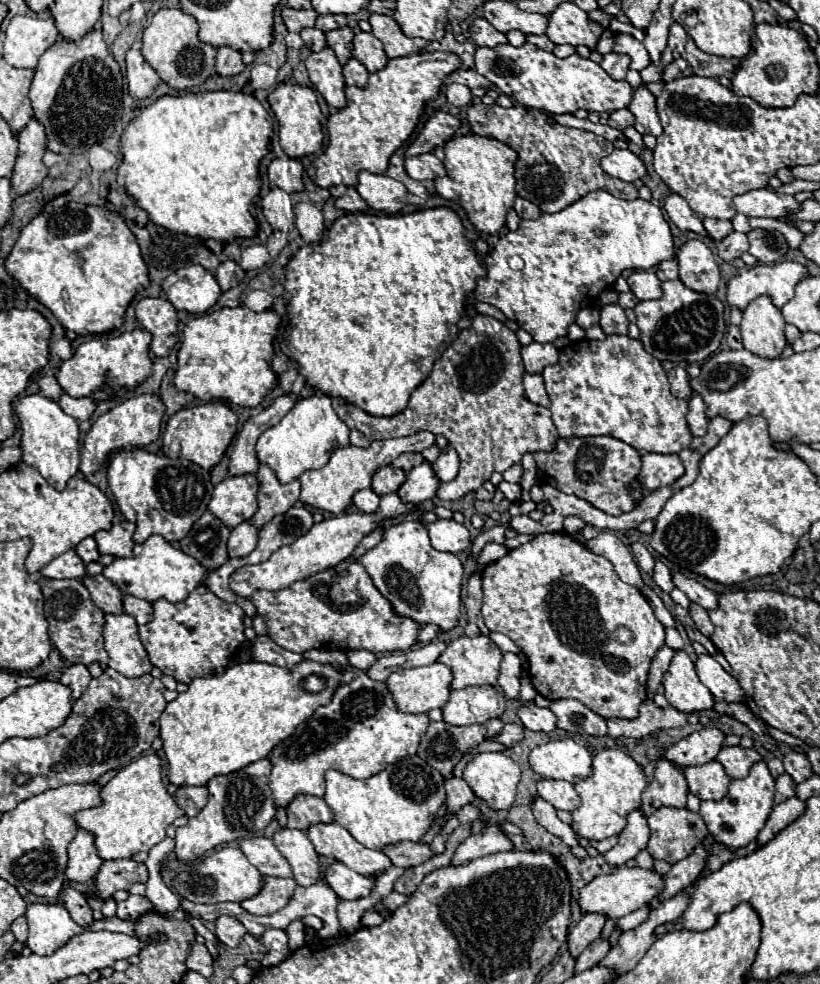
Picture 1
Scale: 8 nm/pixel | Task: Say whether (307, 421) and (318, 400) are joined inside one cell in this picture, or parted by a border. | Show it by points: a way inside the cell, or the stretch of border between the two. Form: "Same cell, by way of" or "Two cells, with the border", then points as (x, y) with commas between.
Same cell, by way of (308, 410)

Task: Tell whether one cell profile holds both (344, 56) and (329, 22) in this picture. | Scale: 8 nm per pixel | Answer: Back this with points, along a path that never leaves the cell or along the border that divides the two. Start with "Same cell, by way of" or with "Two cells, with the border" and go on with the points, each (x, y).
Two cells, with the border (325, 33), (329, 32), (330, 30), (336, 30), (336, 28), (344, 27), (345, 25)

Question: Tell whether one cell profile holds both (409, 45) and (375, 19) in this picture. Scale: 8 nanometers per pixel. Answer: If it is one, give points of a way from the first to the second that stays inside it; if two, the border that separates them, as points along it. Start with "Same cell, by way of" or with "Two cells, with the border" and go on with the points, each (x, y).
Same cell, by way of (406, 42), (389, 38)

